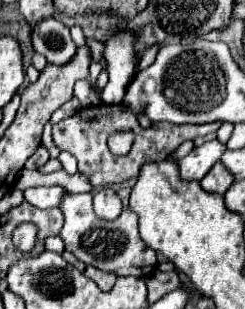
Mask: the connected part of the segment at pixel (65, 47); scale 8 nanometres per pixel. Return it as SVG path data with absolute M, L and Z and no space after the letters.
M48 18L34 26L32 46L52 64L66 64L76 52L76 44L72 42L68 28L56 18Z

